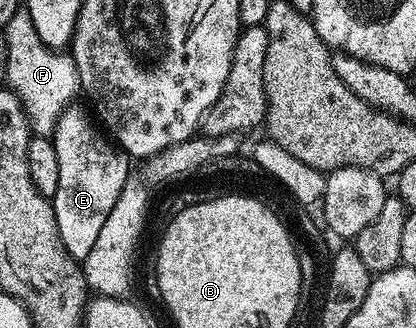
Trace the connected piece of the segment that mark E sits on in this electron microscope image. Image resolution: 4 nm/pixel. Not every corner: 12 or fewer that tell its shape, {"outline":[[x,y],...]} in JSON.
{"outline":[[86,113],[51,135],[51,200],[62,243],[82,261],[128,184],[131,161]]}

